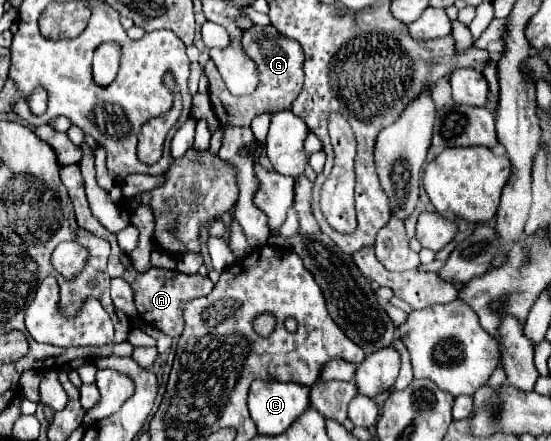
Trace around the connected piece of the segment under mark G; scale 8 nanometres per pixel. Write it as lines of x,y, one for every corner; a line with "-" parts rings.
252,26
252,28
244,30
242,50
246,52
246,56
250,56
256,62
258,78
260,78
254,94
250,94
250,96
234,96
234,94
230,94
228,88
224,86
224,80
218,74
218,70
216,70
216,66
214,66
212,60
208,60
208,64
204,68
204,74
210,80
210,86
208,86
210,102
212,102
216,118
220,120
222,126
224,124
250,126
252,118
258,116
258,114
262,114
262,112
288,110
290,104
294,102
294,98
302,90
304,52
302,52
302,46
296,40
282,36
274,26

